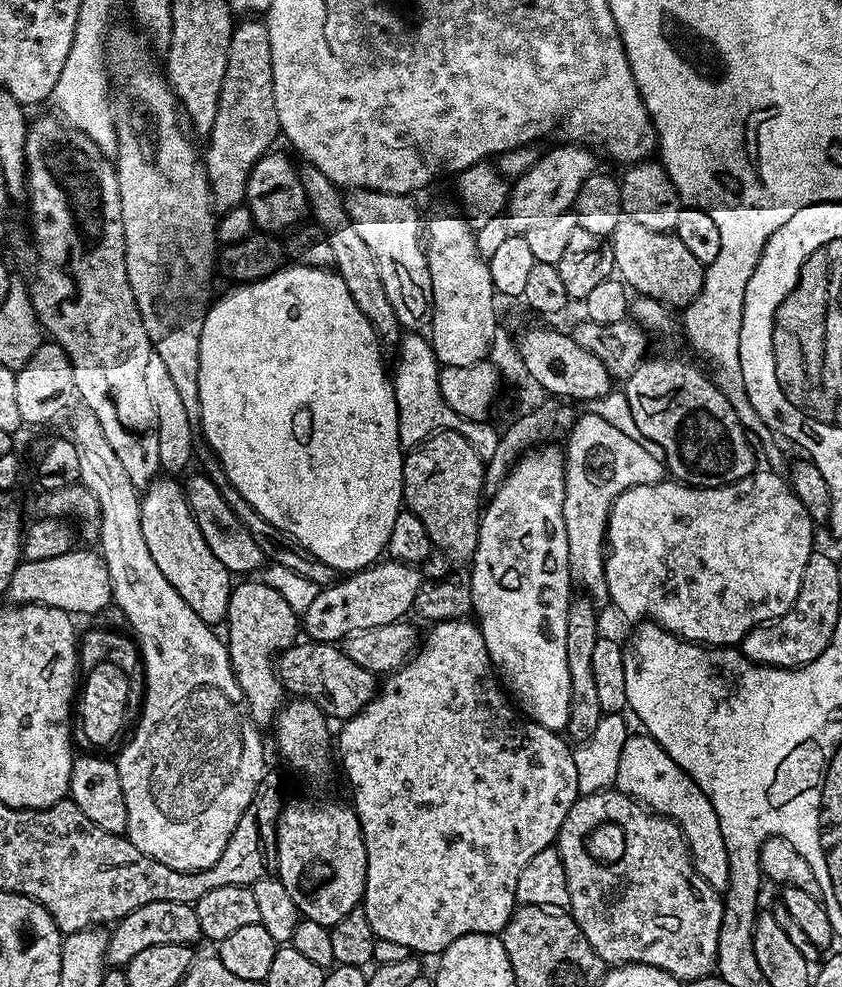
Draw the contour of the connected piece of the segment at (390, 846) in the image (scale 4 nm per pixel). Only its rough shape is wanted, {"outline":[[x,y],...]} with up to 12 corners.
{"outline":[[471,619],[338,732],[362,907],[503,933],[580,796]]}

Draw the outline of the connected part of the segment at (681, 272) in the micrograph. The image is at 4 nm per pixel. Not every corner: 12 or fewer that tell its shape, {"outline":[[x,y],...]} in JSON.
{"outline":[[621,215],[610,243],[633,293],[683,310],[705,265],[671,232]]}

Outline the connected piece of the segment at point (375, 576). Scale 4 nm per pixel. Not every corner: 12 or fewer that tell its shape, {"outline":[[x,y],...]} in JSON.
{"outline":[[384,558],[321,587],[312,642],[403,621],[419,567]]}

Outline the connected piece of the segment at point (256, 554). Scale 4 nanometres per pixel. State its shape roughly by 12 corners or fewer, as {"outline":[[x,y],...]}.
{"outline":[[208,476],[183,481],[184,497],[233,574],[265,567],[258,542]]}

